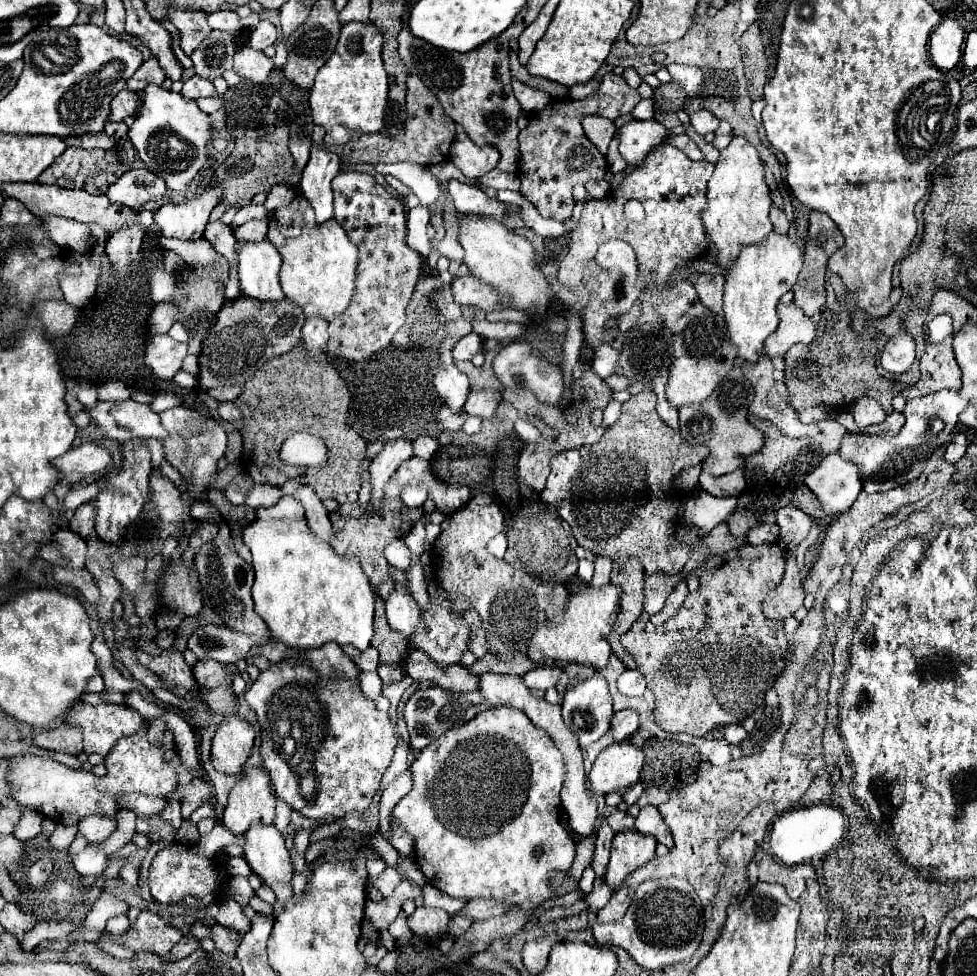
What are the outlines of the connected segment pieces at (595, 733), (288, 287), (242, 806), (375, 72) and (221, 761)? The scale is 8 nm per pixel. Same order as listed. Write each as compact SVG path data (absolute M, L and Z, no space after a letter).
M594 673L590 679L574 685L564 695L562 717L576 733L580 747L588 747L610 729L612 713L614 709L608 683L600 673Z
M296 197L290 205L284 209L278 209L272 213L268 223L268 241L278 249L282 255L282 269L280 269L280 283L284 295L302 307L306 317L322 317L326 321L332 321L338 313L348 309L350 297L354 293L354 275L356 275L356 261L358 261L358 247L348 239L346 231L336 223L334 219L326 221L324 225L318 225L314 221L314 209L310 207L310 201L306 197Z
M254 767L232 787L222 823L234 833L242 835L252 823L270 825L274 821L276 797L272 793L270 775L264 767Z
M346 23L340 31L340 41L334 55L316 75L310 91L310 109L314 123L326 129L326 145L346 145L366 133L376 133L384 125L388 99L388 75L380 57L382 33L374 23Z
M238 715L226 717L212 739L212 765L222 773L240 773L254 745L254 729Z

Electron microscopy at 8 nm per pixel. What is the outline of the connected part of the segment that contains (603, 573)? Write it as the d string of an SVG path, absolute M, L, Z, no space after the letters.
M596 557L596 569L594 569L594 577L592 577L592 585L594 587L602 587L610 581L610 571L612 571L612 561L608 557Z

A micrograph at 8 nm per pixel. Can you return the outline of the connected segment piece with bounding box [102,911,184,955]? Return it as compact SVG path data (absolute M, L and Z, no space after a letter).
M142 911L138 915L138 919L130 925L126 935L112 937L108 933L102 933L102 939L112 939L116 943L122 943L128 949L132 949L134 953L148 951L148 953L164 955L182 939L182 935L184 933L180 929L176 929L176 927L172 927L172 923L160 919L156 913Z

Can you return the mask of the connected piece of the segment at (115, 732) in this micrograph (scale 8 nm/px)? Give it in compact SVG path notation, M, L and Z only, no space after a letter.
M80 701L68 711L64 721L68 725L72 725L72 727L80 727L82 729L82 735L84 735L84 753L86 755L98 753L102 757L106 757L110 753L110 749L120 739L138 733L146 725L146 719L138 711L134 711L134 709L126 707L126 705L110 705L110 703L86 705L86 703L80 703Z

